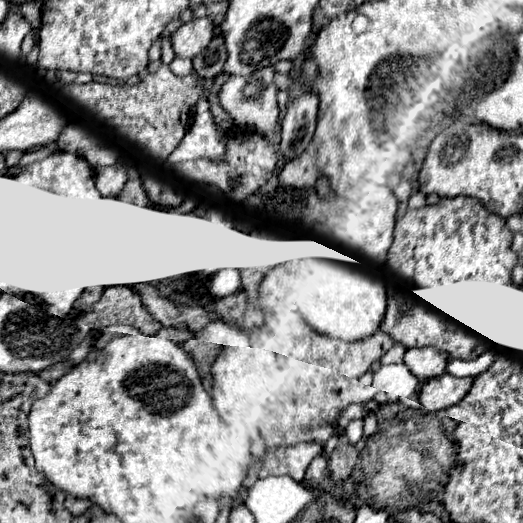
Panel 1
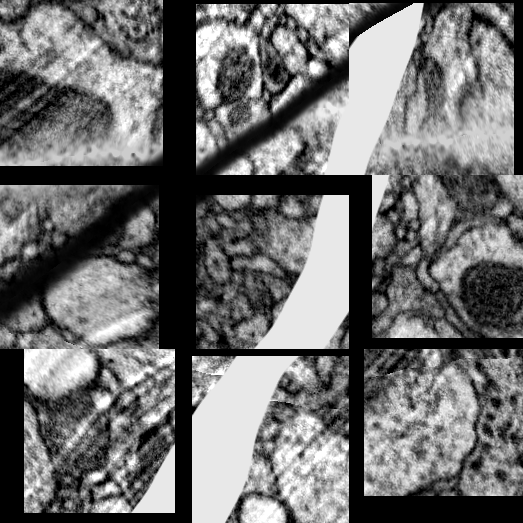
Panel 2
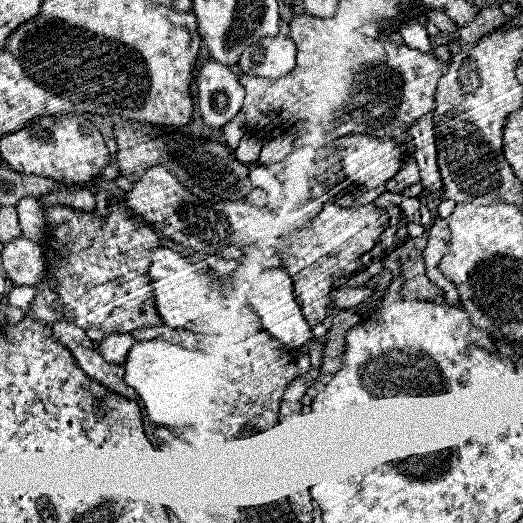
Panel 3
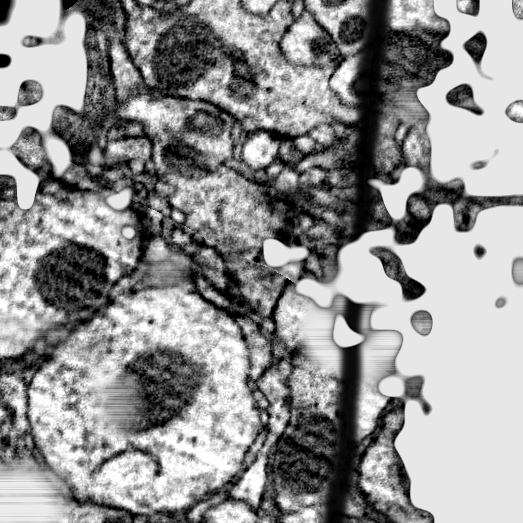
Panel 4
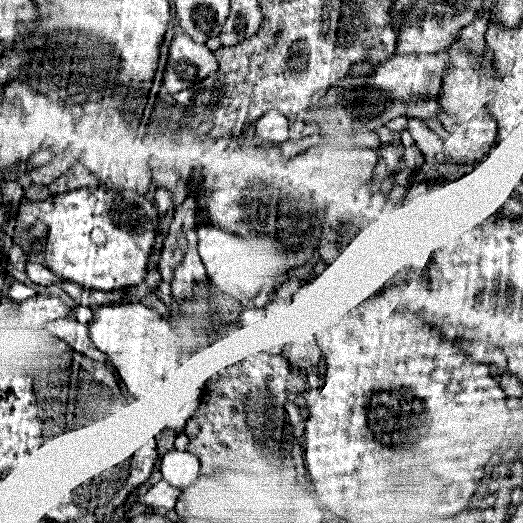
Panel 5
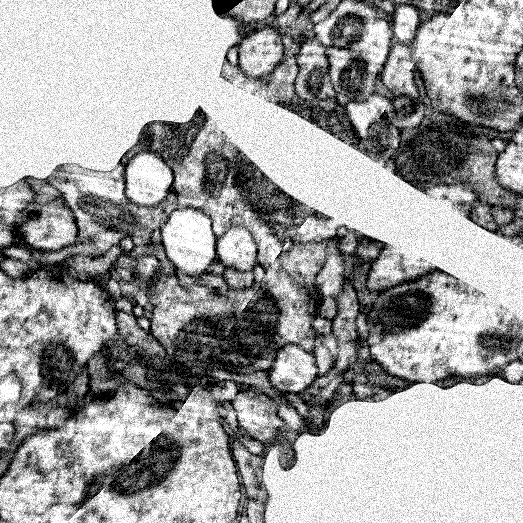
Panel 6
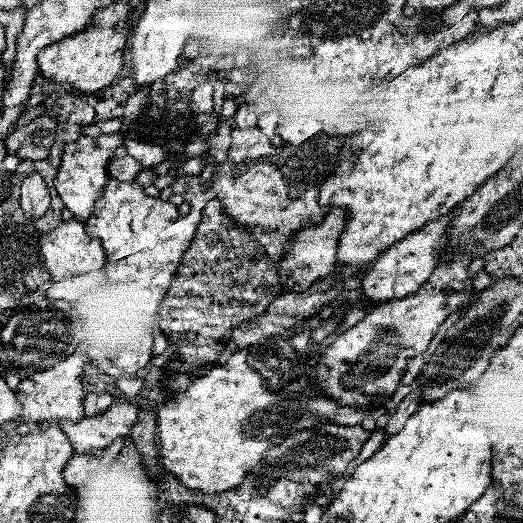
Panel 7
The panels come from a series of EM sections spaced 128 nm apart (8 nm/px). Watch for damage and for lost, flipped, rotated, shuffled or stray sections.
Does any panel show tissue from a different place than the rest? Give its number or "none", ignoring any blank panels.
7

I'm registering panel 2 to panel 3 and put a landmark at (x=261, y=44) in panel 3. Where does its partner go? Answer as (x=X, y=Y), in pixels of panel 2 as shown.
(x=239, y=100)

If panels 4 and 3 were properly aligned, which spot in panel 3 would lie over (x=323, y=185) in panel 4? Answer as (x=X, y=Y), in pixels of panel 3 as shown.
(x=232, y=207)

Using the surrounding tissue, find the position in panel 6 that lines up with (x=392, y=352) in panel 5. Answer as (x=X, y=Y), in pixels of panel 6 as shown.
(x=121, y=410)

